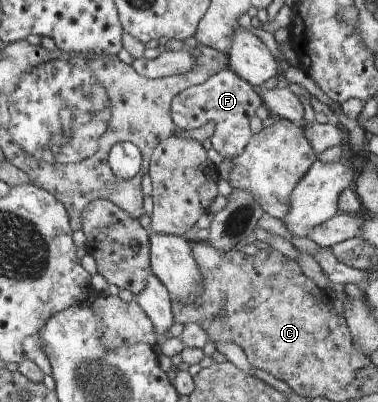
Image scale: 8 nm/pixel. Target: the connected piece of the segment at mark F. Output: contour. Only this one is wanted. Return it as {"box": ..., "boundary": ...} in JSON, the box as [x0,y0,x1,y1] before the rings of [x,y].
{"box":[171,69,264,160],"boundary":[[[227,69],[212,75],[205,83],[184,89],[172,101],[171,110],[176,126],[187,132],[193,132],[213,122],[216,127],[210,137],[212,147],[225,159],[232,160],[243,153],[251,139],[249,125],[251,119],[256,116],[257,109],[264,110],[264,103],[257,89],[241,79],[233,70]]]}

